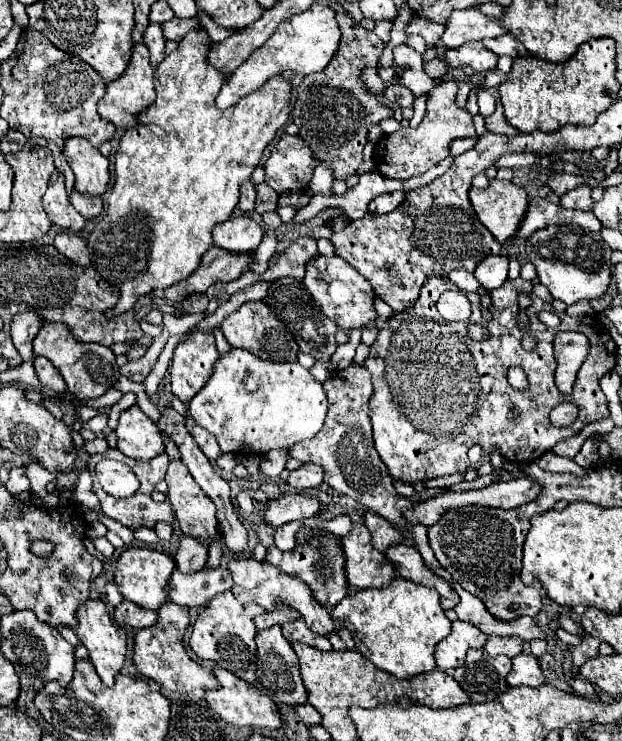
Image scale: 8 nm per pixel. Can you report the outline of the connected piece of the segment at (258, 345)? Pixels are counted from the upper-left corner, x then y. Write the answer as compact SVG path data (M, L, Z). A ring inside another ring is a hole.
M262 300L242 304L236 312L232 312L230 316L224 318L220 330L224 332L224 336L232 348L242 348L242 350L256 354L258 358L274 360L274 362L294 362L296 360L298 344L296 344L294 336L286 330L286 326L280 320L276 320L274 313ZM272 319L274 319L274 330L270 330Z

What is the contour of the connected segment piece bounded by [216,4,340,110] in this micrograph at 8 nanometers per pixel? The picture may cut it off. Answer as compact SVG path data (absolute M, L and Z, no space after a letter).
M312 4L306 12L300 12L288 18L284 24L280 24L276 32L268 38L268 42L228 76L220 94L216 96L216 106L220 110L226 110L238 104L244 96L256 92L258 88L264 86L264 82L268 82L274 76L296 74L296 72L314 74L324 70L336 52L338 40L340 40L340 28L336 24L334 10L324 4Z

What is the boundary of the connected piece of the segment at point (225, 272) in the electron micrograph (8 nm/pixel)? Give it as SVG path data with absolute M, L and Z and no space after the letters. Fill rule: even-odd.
M210 246L208 254L204 254L204 262L194 270L184 282L178 282L164 292L154 292L154 296L162 296L174 304L184 300L184 294L206 292L208 286L216 282L232 282L238 280L244 272L250 270L254 262L254 252L248 254L232 254L228 250L220 250L218 246Z

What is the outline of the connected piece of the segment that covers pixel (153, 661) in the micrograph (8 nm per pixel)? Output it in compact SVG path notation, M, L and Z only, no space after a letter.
M166 602L164 606L158 608L158 622L150 628L142 628L134 636L134 654L132 660L136 668L156 684L160 684L166 690L176 690L176 692L192 692L194 688L210 690L218 686L218 680L212 670L200 666L194 662L186 648L184 648L184 634L190 624L190 614L188 608Z

